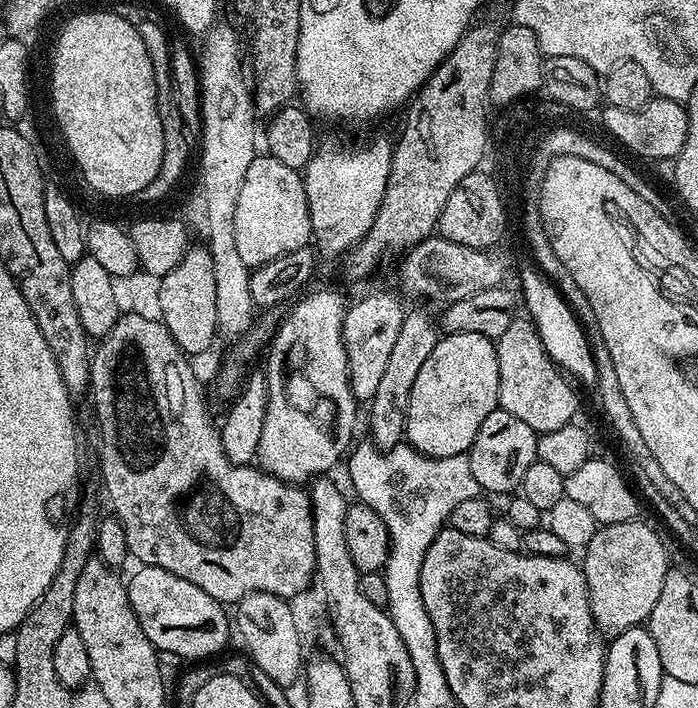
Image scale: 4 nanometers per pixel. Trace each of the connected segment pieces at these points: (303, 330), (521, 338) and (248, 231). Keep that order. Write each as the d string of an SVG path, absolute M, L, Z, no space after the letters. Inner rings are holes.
M320 288L309 296L303 296L291 305L292 313L281 322L277 332L275 329L266 348L268 365L262 368L268 391L266 422L262 422L262 436L256 451L259 467L267 475L297 486L331 473L328 471L339 460L341 463L345 459L354 444L352 427L356 424L358 407L352 392L352 378L348 374L348 359L342 338L346 300L332 288Z
M513 318L510 326L495 337L494 343L498 358L499 407L526 422L526 426L538 434L558 430L577 419L576 392L568 385L569 377L548 356L532 320Z
M267 154L256 155L250 166L246 166L246 179L242 181L238 207L234 213L234 243L238 245L238 255L242 257L242 262L246 262L249 270L255 270L274 258L282 258L282 254L309 247L311 240L310 206L306 202L303 175L297 169L278 162L278 158Z

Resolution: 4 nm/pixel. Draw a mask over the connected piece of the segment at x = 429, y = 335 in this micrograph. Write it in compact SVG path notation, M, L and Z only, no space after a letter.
M409 307L404 314L402 330L398 330L398 342L394 342L394 350L382 374L378 390L374 390L374 398L367 405L368 432L371 443L381 450L396 447L405 439L406 410L410 402L410 390L414 386L414 378L418 378L418 370L422 370L426 358L434 350L438 339L438 320L424 308Z

